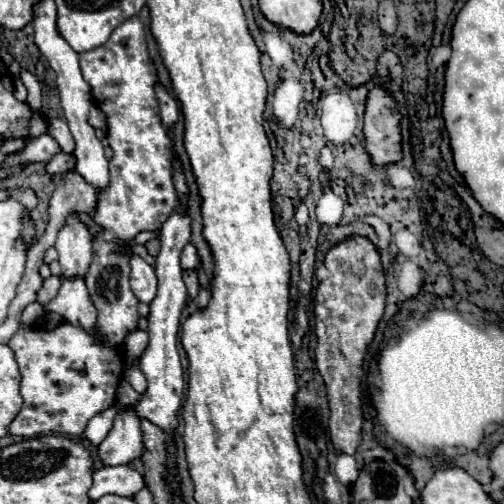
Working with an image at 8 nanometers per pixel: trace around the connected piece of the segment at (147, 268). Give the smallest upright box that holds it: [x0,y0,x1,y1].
[130,254,156,304]

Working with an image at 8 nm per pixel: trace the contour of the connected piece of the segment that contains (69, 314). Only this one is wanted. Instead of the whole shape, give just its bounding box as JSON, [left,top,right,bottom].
[44,276,96,330]

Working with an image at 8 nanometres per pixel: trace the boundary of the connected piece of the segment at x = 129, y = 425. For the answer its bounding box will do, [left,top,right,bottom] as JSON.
[98,414,144,466]

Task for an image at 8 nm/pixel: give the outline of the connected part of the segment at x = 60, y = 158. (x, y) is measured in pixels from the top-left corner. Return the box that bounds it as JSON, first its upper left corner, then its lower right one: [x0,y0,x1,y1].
[44,152,76,176]

